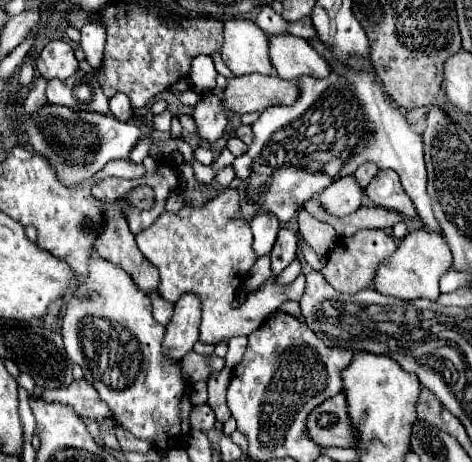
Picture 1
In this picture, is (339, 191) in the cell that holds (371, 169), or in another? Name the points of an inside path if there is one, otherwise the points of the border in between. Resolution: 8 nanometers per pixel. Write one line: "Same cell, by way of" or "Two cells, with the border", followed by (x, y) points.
Two cells, with the border (354, 175), (358, 179), (358, 184), (360, 184), (360, 186), (364, 190)

